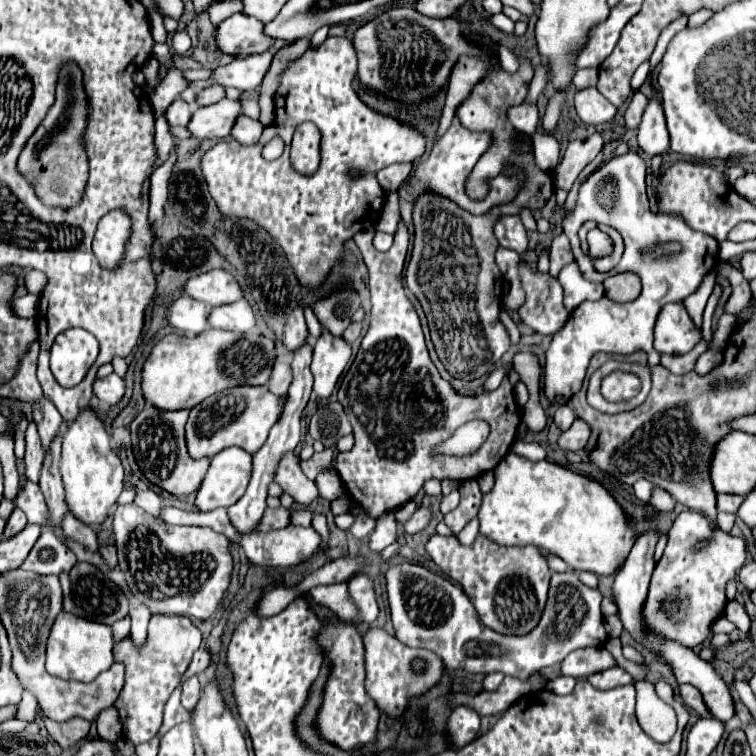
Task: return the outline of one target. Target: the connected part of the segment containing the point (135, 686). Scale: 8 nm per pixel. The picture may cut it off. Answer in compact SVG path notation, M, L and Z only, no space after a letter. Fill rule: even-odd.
M154 614L148 624L148 638L144 646L134 646L132 638L126 636L114 644L114 660L126 666L126 682L118 696L116 706L120 708L120 720L124 724L124 738L132 744L148 742L156 736L162 726L162 710L168 702L168 694L176 690L184 672L188 670L194 652L200 648L202 636L200 630L192 624L190 618L174 618L174 616L160 616ZM182 648L184 664L176 660L176 652Z

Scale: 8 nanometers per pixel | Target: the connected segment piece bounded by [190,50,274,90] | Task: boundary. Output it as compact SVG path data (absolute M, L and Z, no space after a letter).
M260 52L260 54L248 54L248 56L238 56L234 58L230 64L220 66L212 72L212 77L209 80L193 81L190 83L190 88L202 90L214 84L220 86L232 86L238 90L254 90L260 86L264 74L270 68L272 62L272 52Z

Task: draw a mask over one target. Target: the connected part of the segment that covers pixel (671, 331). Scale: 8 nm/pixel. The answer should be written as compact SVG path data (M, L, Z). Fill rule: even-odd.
M666 304L656 320L654 348L660 354L686 354L702 340L702 330L696 328L682 304Z

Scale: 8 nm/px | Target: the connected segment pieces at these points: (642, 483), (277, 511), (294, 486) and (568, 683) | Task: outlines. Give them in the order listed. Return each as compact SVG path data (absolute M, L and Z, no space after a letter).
M638 480L636 482L636 498L642 502L648 502L652 496L652 484L648 480Z
M284 506L266 508L264 518L262 518L262 522L258 524L256 530L260 530L260 532L280 530L280 528L284 528L284 526L290 524L290 514L292 514L292 510L290 510L290 508L284 508Z
M286 452L280 458L280 464L274 472L274 482L280 484L284 492L288 492L298 504L312 504L318 498L318 488L314 480L306 478L300 468L300 456L296 452Z
M560 676L560 678L554 678L552 682L546 684L546 688L548 688L550 692L556 692L556 694L560 694L560 696L572 692L574 686L576 686L576 678L570 678L570 676Z

